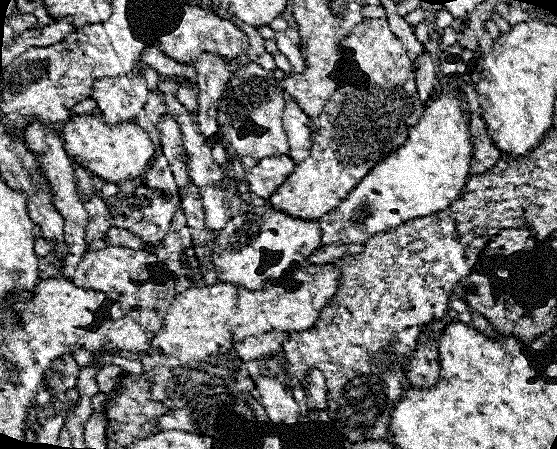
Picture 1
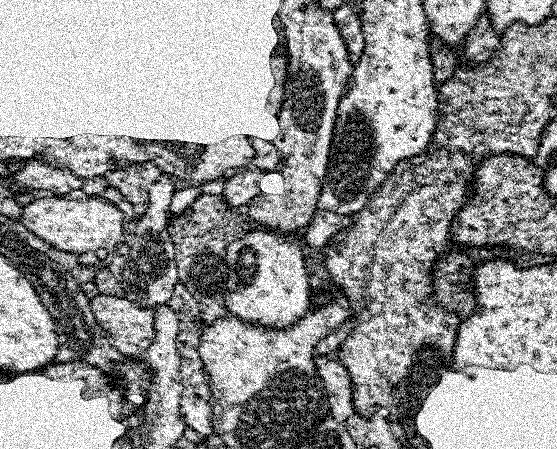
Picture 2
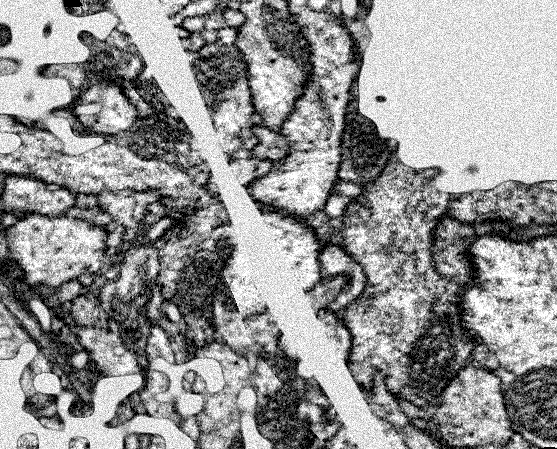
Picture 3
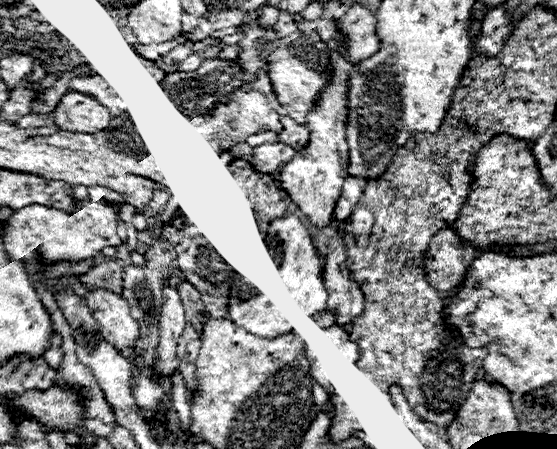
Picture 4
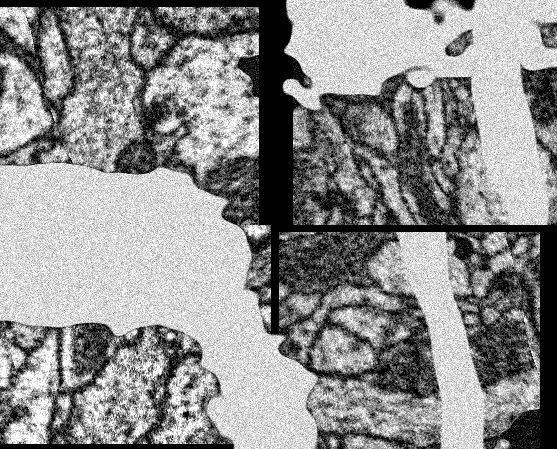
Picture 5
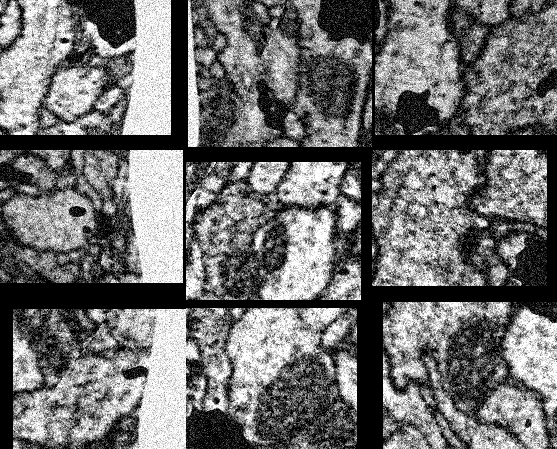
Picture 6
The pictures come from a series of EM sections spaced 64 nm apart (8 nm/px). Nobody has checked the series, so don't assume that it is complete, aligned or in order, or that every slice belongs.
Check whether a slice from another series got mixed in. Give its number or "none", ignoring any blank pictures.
none

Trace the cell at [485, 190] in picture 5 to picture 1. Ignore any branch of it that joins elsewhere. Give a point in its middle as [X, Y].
[195, 358]

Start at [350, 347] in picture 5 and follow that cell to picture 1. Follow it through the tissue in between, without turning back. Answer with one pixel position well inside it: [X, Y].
[184, 32]

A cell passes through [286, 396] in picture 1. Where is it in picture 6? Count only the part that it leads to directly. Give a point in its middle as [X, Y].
[403, 406]

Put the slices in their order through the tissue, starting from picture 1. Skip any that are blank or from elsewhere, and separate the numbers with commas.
1, 6, 2, 3, 4, 5

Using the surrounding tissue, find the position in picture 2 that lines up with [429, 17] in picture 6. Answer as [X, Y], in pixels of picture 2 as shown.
[401, 39]

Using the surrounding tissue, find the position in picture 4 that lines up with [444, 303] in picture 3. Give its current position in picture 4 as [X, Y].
[448, 317]

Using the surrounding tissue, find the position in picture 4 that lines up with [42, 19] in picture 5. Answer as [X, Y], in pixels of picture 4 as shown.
[331, 234]

